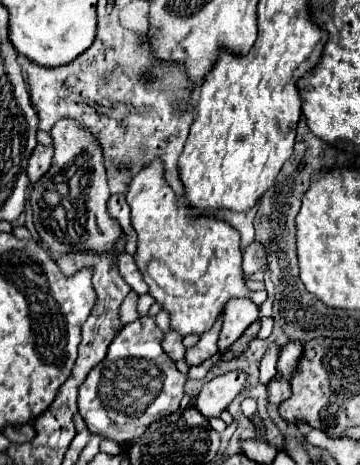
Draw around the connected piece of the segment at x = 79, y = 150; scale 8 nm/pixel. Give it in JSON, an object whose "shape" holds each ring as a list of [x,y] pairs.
{"shape":[[[58,120],[52,128],[52,140],[54,140],[54,158],[50,170],[34,184],[30,194],[30,204],[34,210],[34,226],[42,238],[44,244],[52,248],[54,254],[68,254],[74,250],[92,250],[92,252],[106,252],[114,246],[118,236],[122,234],[120,224],[108,216],[106,212],[106,200],[110,198],[108,184],[106,184],[106,168],[104,168],[104,156],[102,146],[82,124],[74,124],[74,120]]]}

